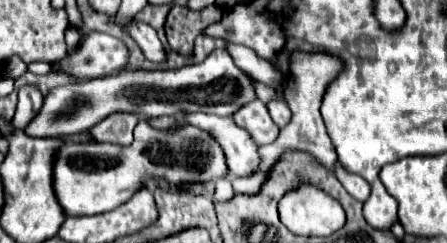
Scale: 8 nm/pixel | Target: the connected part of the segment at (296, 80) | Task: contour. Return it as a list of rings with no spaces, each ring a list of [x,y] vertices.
[[[294,52],[290,60],[292,60],[292,64],[290,64],[290,84],[284,90],[284,98],[286,98],[286,102],[292,110],[292,120],[286,128],[280,130],[280,136],[272,144],[262,146],[262,174],[232,180],[232,186],[234,186],[236,194],[244,194],[244,196],[258,194],[262,184],[268,178],[268,172],[270,172],[272,164],[276,164],[282,154],[296,152],[296,150],[310,154],[320,166],[324,166],[334,176],[336,152],[334,152],[332,142],[326,134],[326,128],[324,128],[324,122],[322,122],[322,116],[320,116],[320,104],[322,104],[322,94],[326,90],[326,82],[330,82],[330,78],[334,74],[338,74],[338,70],[342,70],[342,62],[334,56],[330,56],[330,54],[306,54],[306,52]]]

